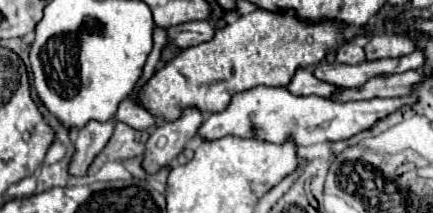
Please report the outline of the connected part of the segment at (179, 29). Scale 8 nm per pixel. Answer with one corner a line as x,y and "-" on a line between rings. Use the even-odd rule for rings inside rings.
191,21
181,23
167,29
167,39
179,49
187,49
191,45
199,45
201,41
209,41
213,37
215,29
209,21

